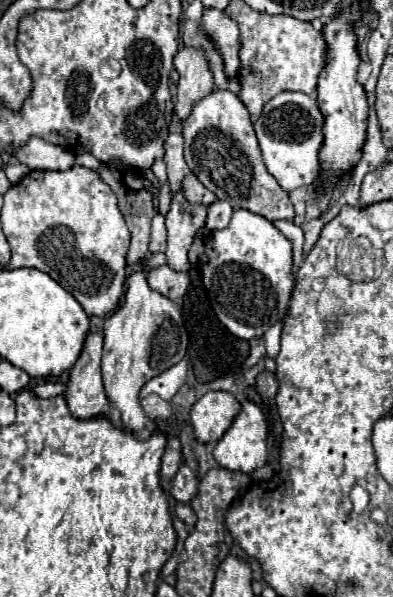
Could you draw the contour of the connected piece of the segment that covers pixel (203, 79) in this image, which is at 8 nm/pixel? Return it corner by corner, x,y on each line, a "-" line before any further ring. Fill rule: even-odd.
182,47
174,57
174,67
180,73
174,111
180,119
184,119
188,117
192,105
214,89
214,77
206,53
198,47

